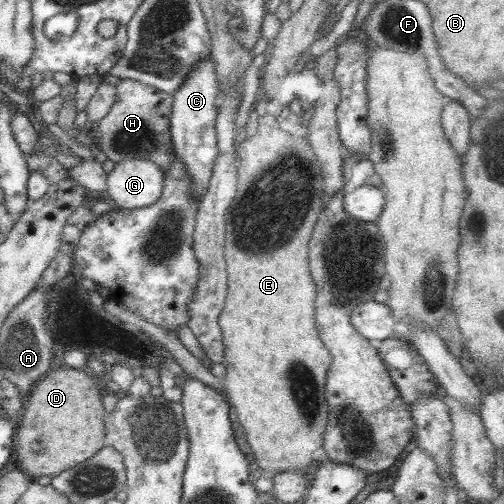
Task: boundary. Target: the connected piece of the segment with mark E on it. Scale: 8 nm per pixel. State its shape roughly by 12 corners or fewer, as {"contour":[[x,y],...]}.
{"contour":[[268,112],[235,148],[222,394],[268,475],[315,468],[332,355],[323,170]]}

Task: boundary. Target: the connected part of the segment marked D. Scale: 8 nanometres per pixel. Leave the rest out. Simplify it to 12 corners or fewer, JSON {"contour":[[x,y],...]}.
{"contour":[[70,366],[25,399],[16,454],[36,481],[105,446],[100,385]]}

